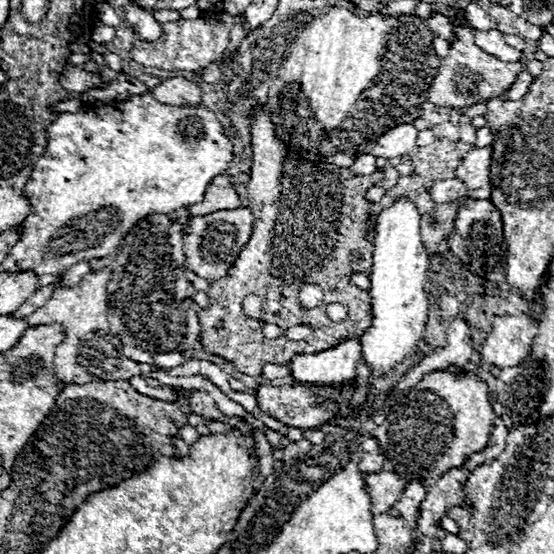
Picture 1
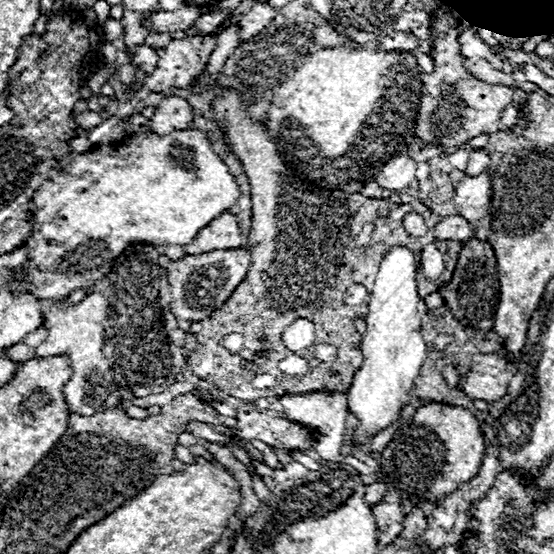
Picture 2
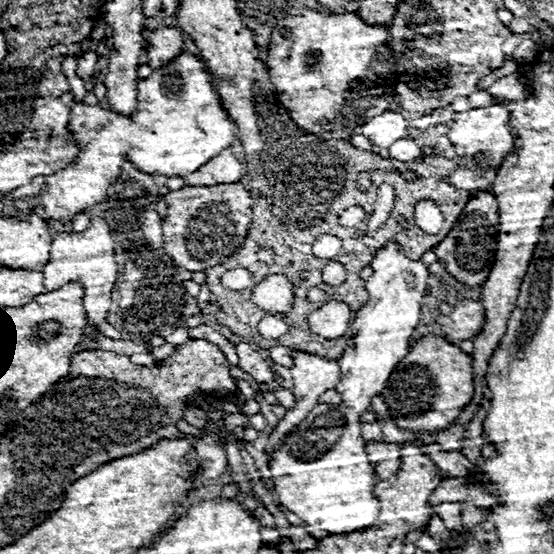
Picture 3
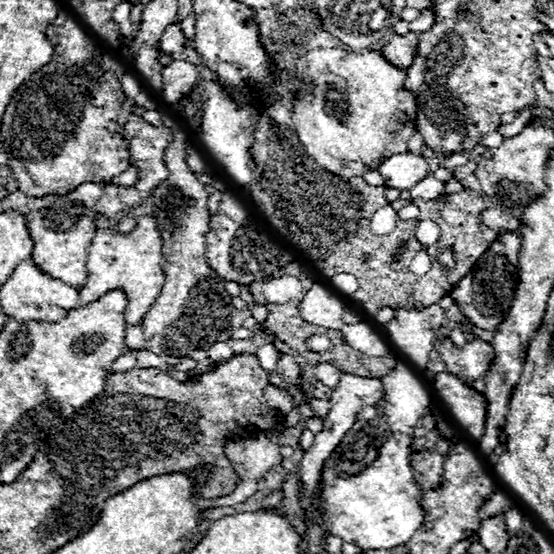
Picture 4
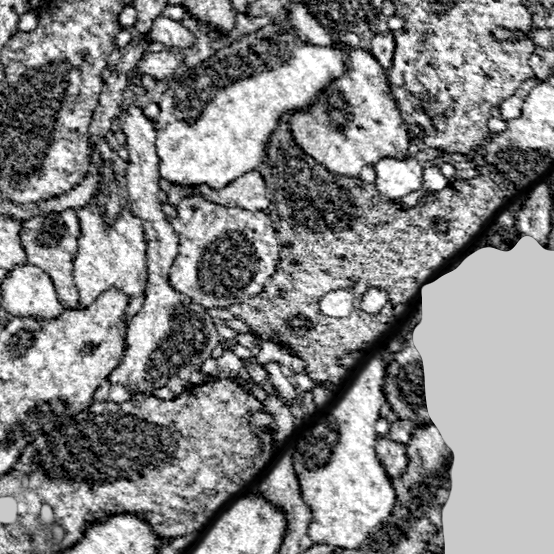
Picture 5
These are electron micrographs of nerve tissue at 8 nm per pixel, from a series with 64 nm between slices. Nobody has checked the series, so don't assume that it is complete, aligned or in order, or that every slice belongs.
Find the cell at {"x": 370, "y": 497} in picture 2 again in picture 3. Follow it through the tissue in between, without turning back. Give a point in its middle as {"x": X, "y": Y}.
{"x": 372, "y": 432}

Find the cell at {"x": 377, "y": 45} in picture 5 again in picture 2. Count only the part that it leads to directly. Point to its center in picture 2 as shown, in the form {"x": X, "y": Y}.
{"x": 405, "y": 42}

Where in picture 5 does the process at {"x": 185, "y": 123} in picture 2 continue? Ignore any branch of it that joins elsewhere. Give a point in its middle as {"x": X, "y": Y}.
{"x": 161, "y": 67}

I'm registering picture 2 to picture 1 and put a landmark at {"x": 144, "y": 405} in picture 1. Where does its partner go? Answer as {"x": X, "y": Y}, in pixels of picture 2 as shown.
{"x": 136, "y": 430}

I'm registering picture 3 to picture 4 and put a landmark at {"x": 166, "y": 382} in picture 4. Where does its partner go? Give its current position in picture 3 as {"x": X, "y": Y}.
{"x": 129, "y": 366}

